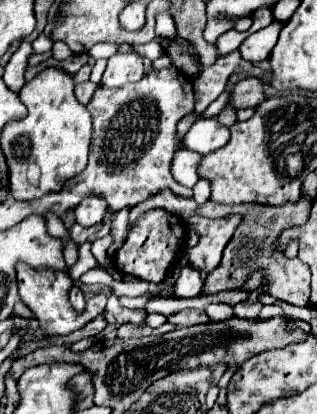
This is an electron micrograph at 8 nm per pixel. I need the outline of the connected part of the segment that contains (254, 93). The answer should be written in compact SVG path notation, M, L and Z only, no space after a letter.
M254 77L238 81L232 87L232 95L230 95L228 105L236 111L246 109L246 107L258 107L264 101L262 87L264 87L264 83L260 79L254 79Z

